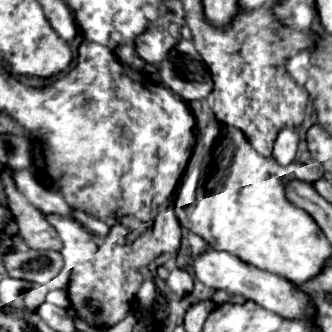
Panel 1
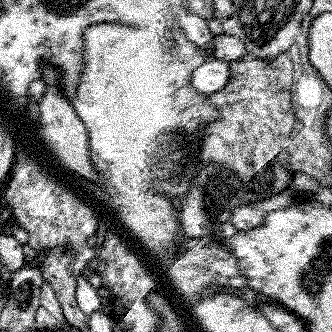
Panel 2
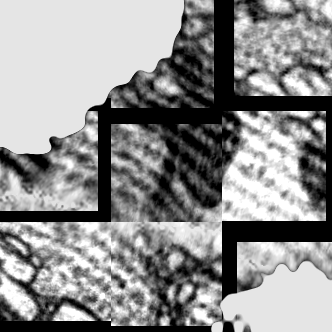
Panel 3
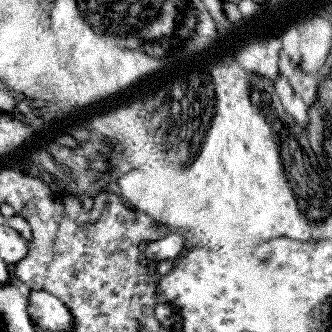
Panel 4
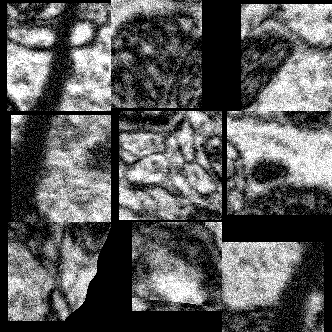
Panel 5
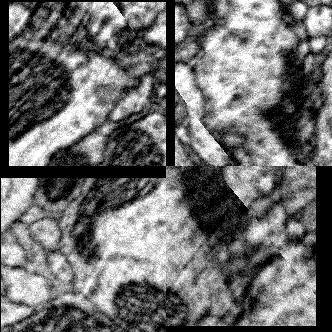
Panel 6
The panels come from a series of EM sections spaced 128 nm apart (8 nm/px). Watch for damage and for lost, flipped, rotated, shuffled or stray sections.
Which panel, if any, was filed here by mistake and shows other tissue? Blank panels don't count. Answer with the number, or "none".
none

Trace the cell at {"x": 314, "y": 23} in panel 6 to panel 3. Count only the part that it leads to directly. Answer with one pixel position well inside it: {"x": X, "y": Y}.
{"x": 15, "y": 266}

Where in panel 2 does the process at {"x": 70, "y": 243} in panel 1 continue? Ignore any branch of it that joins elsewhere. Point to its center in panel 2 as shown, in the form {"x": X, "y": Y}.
{"x": 86, "y": 298}

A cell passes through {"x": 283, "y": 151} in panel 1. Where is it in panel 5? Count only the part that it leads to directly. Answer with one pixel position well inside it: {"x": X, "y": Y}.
{"x": 199, "y": 178}

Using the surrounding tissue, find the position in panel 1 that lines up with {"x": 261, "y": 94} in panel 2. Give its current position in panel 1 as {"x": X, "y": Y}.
{"x": 284, "y": 62}

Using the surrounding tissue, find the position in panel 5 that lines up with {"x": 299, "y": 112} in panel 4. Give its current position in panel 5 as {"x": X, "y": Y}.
{"x": 164, "y": 103}

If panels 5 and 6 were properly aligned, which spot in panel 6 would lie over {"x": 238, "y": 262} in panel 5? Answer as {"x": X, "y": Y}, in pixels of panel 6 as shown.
{"x": 134, "y": 260}

